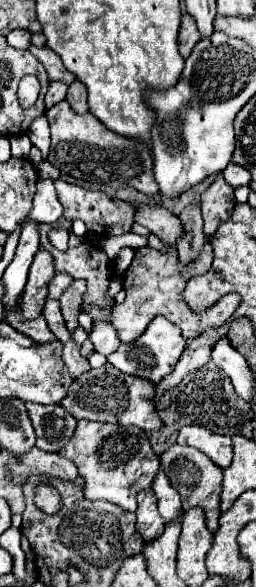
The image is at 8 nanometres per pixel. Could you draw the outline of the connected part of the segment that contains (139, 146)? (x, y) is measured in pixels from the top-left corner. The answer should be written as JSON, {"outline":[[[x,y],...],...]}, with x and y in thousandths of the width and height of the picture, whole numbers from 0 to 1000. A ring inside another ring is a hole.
{"outline":[[[234,172],[227,179],[195,182],[180,196],[203,227],[188,274],[219,281],[234,295],[352,312],[375,308],[445,322],[523,319],[531,325],[570,332],[617,329],[617,315],[594,298],[594,257],[578,247],[422,223],[359,193],[305,196],[297,189],[281,189],[266,172]]]}

